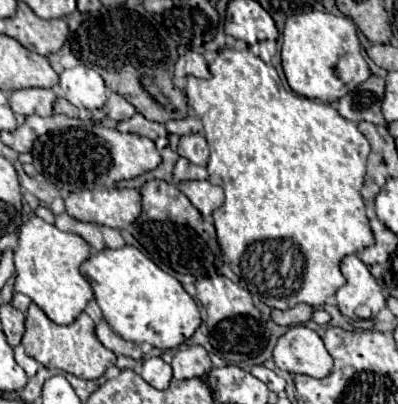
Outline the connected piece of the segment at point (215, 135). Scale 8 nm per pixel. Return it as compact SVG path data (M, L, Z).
M224 50L216 56L216 60L210 64L210 72L212 78L210 80L200 80L190 76L188 78L188 86L186 86L186 94L190 100L190 106L194 108L194 112L200 112L200 120L204 126L204 136L208 140L210 146L210 160L208 160L208 174L210 174L210 182L218 184L224 188L226 200L224 204L214 212L214 224L216 224L216 232L218 232L218 244L222 248L222 254L230 260L230 268L234 270L236 276L240 276L246 282L246 288L252 294L258 294L260 300L264 304L268 304L270 308L278 308L278 310L288 310L300 302L310 304L310 306L322 306L330 296L336 294L338 288L342 288L346 284L344 276L340 274L340 260L348 254L358 254L360 250L364 250L366 246L374 244L374 236L366 218L366 208L364 208L364 200L360 196L360 188L362 188L362 180L366 174L366 158L370 152L370 144L368 140L360 134L360 130L356 128L356 122L350 122L346 118L342 118L334 108L318 102L318 100L310 100L304 96L294 94L292 90L286 90L276 78L274 78L274 70L272 66L268 66L262 58L254 56L250 50Z

